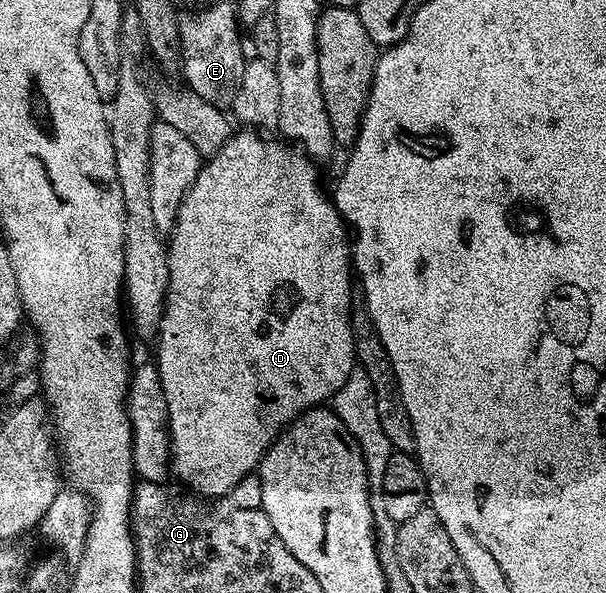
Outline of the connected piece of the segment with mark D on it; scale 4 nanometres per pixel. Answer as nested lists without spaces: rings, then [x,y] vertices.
[[[242,127],[231,132],[229,139],[224,143],[224,147],[220,147],[220,151],[216,151],[214,156],[209,158],[203,164],[202,170],[196,175],[196,179],[192,183],[192,187],[184,195],[184,199],[178,208],[178,214],[174,220],[174,230],[168,234],[168,271],[170,272],[170,282],[168,283],[168,291],[166,292],[166,310],[162,316],[162,323],[158,326],[158,336],[156,338],[156,346],[158,345],[158,358],[156,364],[158,374],[160,375],[160,383],[164,387],[164,399],[168,399],[168,411],[166,417],[170,420],[170,452],[172,454],[172,473],[176,478],[179,477],[183,481],[187,490],[193,491],[197,496],[207,499],[222,499],[232,491],[232,487],[236,487],[236,483],[240,483],[240,479],[244,475],[255,472],[258,464],[262,462],[263,455],[266,450],[279,440],[280,434],[291,423],[297,421],[301,413],[305,413],[307,409],[313,409],[321,406],[323,403],[329,402],[336,391],[340,391],[340,387],[344,387],[344,379],[348,379],[348,375],[356,367],[356,358],[354,356],[354,328],[350,322],[352,316],[352,304],[350,305],[350,277],[352,281],[352,233],[348,228],[347,222],[343,221],[342,214],[335,207],[333,200],[322,190],[322,185],[318,182],[318,169],[313,160],[307,157],[305,153],[299,151],[293,144],[287,143],[285,140],[265,141],[261,137],[261,132],[255,131],[250,127]]]

